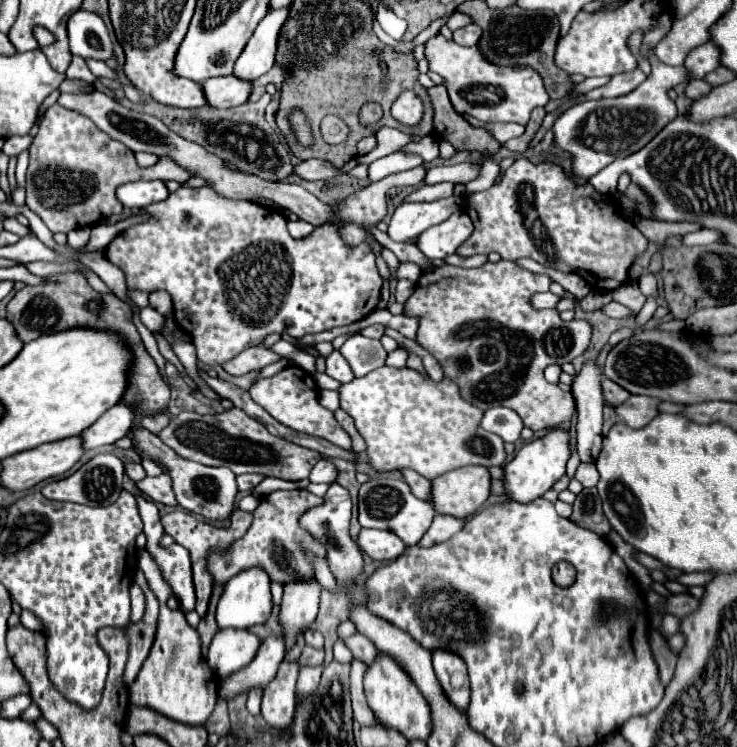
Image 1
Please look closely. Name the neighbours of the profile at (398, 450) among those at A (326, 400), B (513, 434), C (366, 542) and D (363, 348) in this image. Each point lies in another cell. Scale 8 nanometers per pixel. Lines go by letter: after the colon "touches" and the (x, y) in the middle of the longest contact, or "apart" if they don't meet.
A: touches (339, 398)
B: touches (490, 431)
C: apart
D: touches (369, 372)

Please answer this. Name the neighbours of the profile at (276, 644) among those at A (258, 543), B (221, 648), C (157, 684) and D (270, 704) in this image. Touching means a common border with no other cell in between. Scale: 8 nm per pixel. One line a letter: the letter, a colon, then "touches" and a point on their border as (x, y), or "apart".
A: apart
B: touches (248, 663)
C: touches (218, 688)
D: touches (275, 674)

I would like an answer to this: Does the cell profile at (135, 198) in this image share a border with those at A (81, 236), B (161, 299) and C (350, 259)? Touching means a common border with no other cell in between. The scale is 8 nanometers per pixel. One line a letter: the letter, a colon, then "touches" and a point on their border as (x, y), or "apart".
A: apart
B: apart
C: touches (157, 201)

